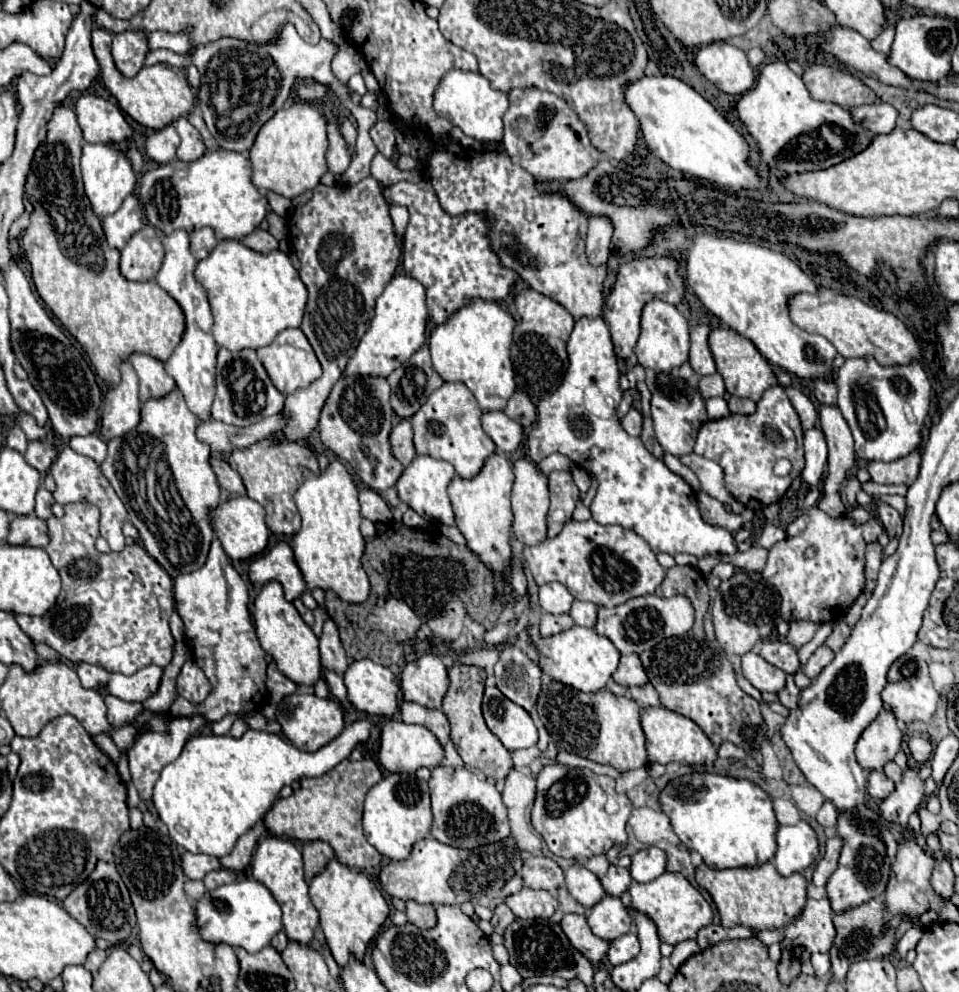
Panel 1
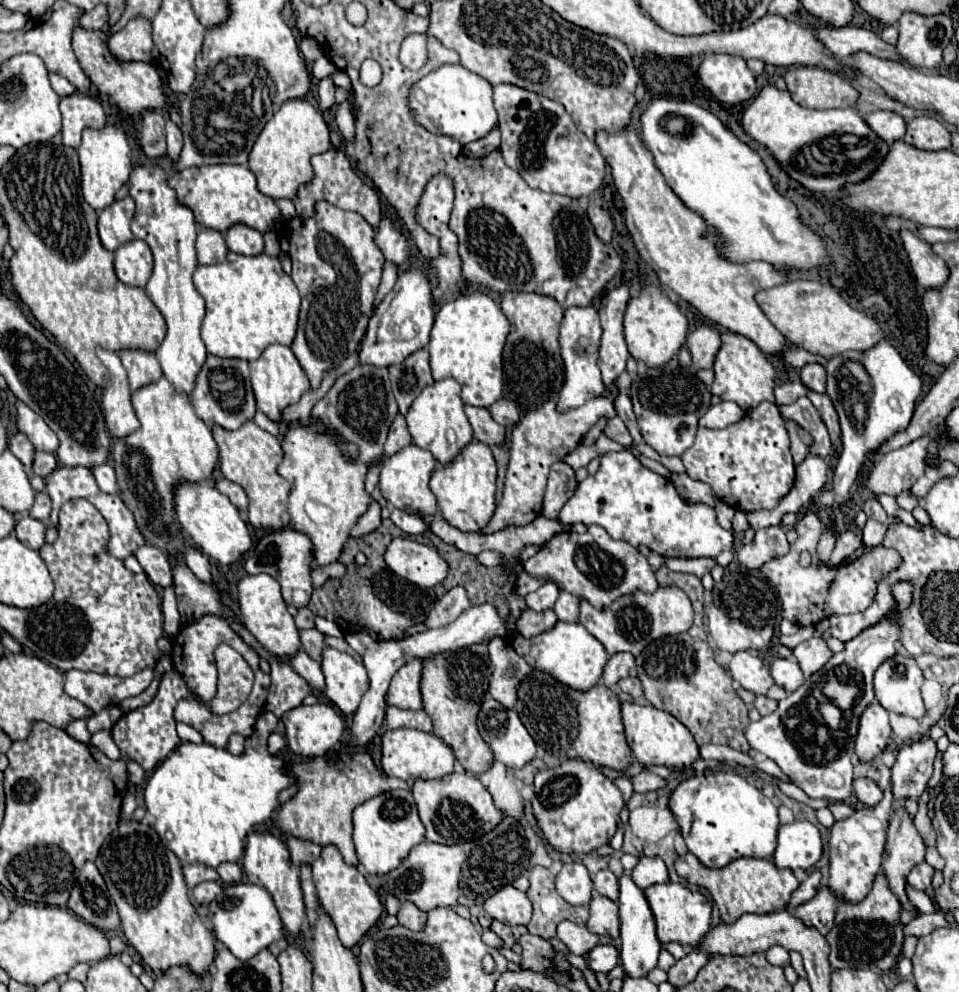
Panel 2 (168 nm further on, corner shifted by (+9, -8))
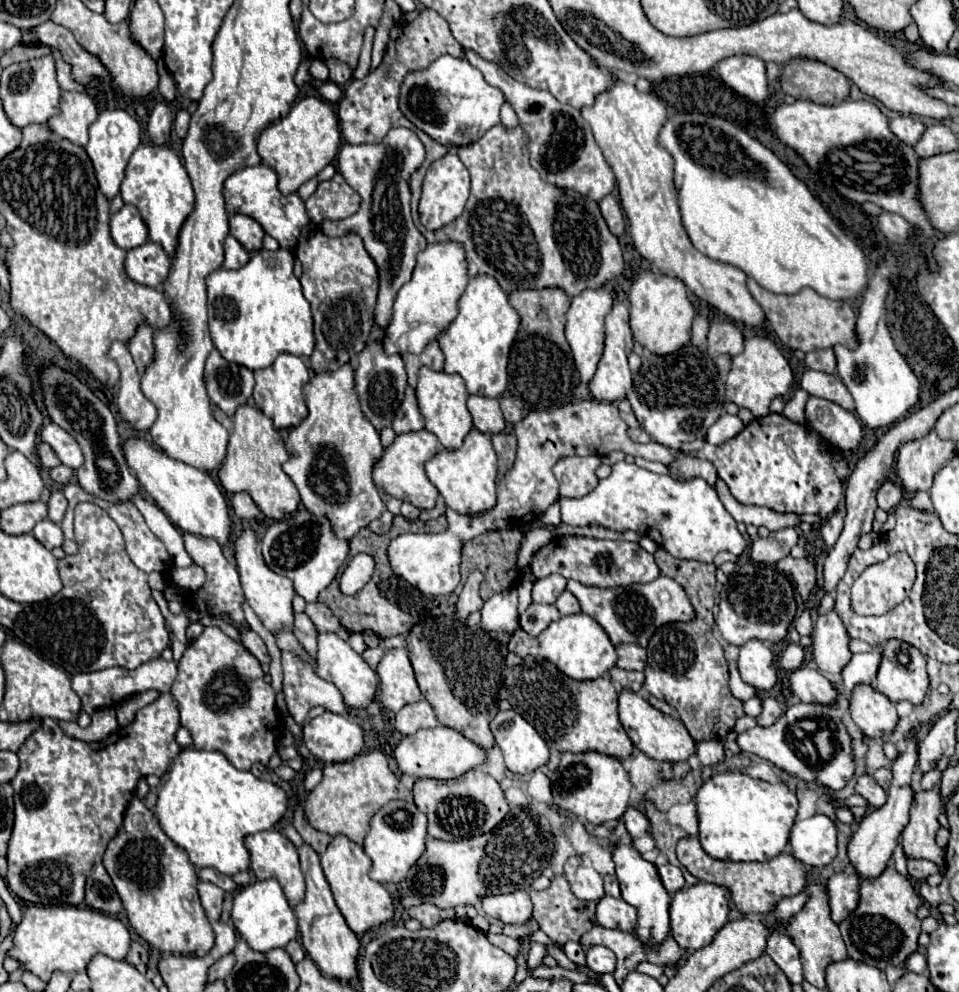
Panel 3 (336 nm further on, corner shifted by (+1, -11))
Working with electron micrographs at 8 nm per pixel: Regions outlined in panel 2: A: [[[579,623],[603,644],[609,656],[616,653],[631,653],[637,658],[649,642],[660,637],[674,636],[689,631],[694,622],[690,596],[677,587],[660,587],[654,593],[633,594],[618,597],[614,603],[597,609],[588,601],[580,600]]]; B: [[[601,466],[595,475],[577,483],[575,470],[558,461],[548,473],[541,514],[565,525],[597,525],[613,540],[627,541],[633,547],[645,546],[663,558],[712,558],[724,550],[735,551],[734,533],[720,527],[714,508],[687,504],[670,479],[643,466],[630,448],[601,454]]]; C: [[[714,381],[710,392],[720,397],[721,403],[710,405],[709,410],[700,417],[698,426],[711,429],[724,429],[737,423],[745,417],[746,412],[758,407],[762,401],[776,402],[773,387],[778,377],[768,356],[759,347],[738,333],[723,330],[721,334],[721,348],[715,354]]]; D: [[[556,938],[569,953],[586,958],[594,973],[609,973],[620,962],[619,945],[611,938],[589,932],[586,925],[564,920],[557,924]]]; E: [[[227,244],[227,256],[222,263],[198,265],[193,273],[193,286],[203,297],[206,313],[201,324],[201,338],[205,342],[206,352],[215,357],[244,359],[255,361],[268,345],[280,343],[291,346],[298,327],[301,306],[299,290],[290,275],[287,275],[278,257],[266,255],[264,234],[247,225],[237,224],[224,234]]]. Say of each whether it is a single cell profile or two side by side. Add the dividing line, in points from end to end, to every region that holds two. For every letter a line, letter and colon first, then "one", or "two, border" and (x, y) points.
A: one
B: two, border (579, 484), (562, 505), (558, 519)
C: two, border (721, 400), (736, 402), (746, 411)
D: two, border (612, 943), (604, 942), (597, 944), (586, 955), (586, 958)
E: two, border (228, 251), (232, 250), (246, 255), (263, 252)

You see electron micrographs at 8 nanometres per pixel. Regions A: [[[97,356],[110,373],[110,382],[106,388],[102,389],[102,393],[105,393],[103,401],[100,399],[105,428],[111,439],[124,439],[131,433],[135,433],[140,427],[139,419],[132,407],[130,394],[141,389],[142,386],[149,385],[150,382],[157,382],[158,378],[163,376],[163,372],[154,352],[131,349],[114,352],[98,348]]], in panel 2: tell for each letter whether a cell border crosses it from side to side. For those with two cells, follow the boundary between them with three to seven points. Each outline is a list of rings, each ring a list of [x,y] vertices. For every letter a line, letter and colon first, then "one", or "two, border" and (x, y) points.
A: two, border (118, 352), (125, 372), (131, 392)

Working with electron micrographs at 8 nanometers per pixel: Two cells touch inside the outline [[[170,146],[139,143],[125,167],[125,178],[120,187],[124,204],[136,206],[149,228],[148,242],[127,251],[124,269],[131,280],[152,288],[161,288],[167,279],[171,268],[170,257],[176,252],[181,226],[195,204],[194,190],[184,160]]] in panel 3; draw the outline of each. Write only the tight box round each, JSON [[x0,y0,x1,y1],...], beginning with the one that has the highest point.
[[120,143,195,257],[124,241,171,288]]

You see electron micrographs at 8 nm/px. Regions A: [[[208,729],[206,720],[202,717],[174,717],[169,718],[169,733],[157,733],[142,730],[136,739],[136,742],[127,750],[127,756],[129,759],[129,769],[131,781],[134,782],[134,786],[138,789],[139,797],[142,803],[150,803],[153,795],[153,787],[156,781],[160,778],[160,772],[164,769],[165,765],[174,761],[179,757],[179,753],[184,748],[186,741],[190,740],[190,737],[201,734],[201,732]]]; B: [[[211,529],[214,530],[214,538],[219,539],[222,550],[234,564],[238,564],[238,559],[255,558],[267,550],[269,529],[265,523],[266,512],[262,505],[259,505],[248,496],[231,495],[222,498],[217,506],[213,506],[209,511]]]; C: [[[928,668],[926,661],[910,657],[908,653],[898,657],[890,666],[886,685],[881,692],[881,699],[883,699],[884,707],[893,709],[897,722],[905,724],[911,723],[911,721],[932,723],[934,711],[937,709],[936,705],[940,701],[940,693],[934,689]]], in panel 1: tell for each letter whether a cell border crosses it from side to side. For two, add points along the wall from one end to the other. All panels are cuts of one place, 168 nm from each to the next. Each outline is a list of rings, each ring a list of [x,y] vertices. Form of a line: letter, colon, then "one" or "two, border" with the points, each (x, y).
A: one
B: one
C: one

